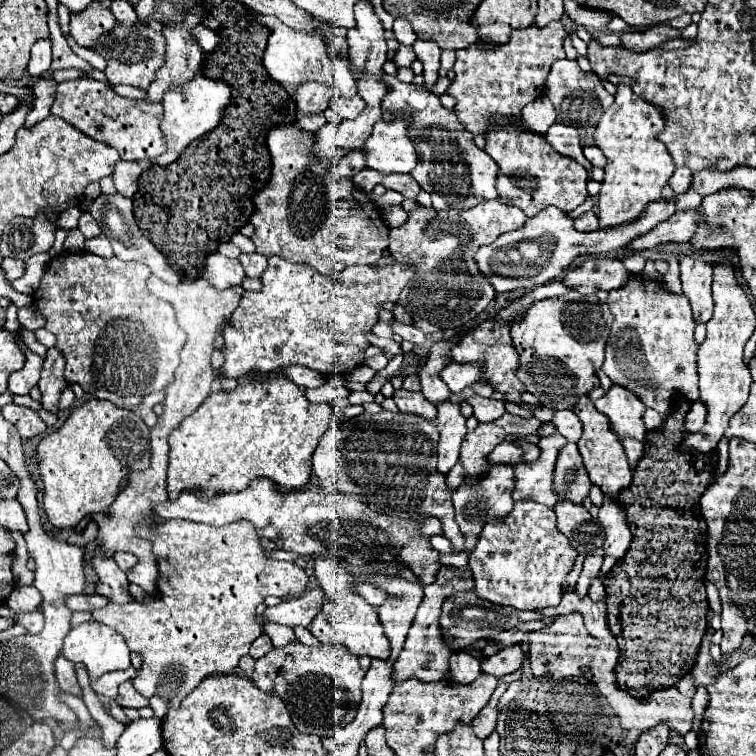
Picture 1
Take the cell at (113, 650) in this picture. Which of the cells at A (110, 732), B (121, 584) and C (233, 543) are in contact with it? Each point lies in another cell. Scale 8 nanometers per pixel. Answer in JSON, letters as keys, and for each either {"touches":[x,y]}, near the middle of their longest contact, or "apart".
{"A":{"touches":[84,668]},"B":"apart","C":{"touches":[115,631]}}

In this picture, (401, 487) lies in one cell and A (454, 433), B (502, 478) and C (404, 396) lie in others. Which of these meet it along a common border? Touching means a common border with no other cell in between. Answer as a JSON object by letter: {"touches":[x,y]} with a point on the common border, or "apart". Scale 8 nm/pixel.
{"A":{"touches":[437,450]},"B":{"touches":[454,514]},"C":{"touches":[416,414]}}

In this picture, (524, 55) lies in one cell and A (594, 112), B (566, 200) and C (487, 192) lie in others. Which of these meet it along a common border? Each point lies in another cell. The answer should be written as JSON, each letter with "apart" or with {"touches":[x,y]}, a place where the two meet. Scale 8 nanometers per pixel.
{"A":{"touches":[549,72]},"B":{"touches":[514,127]},"C":{"touches":[463,125]}}

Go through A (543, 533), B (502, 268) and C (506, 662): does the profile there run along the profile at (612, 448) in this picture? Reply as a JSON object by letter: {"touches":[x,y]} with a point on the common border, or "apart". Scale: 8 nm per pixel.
{"A":"apart","B":"apart","C":"apart"}

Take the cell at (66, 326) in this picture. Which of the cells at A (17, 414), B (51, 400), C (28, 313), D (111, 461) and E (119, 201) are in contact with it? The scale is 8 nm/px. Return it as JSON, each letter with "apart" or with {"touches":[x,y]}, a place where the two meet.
{"A":"apart","B":{"touches":[65,363]},"C":{"touches":[41,312]},"D":{"touches":[113,403]},"E":{"touches":[135,260]}}

